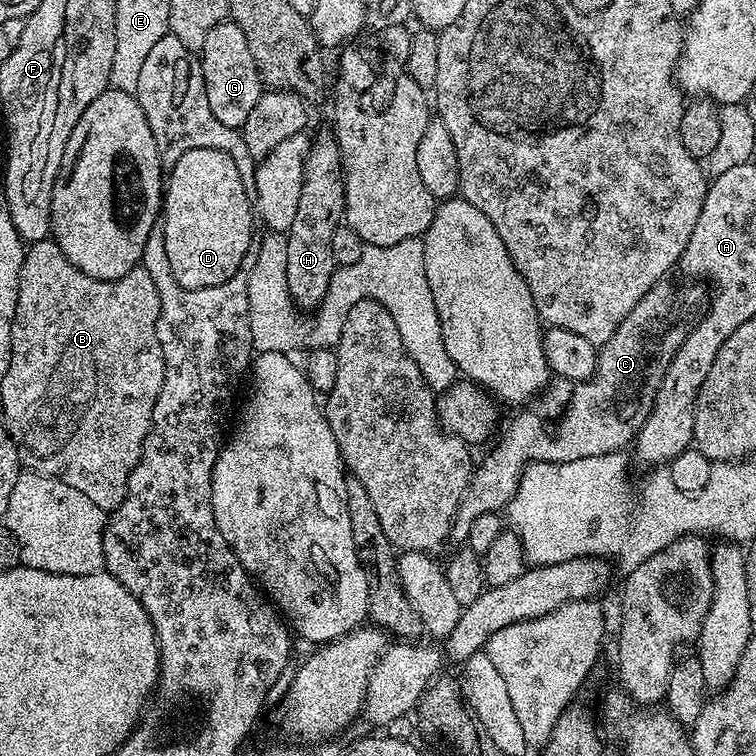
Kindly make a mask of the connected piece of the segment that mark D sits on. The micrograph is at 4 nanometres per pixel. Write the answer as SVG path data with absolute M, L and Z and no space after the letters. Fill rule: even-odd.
M195 147L194 150L188 150L182 154L182 157L178 158L178 162L169 169L162 198L162 221L160 227L163 230L163 237L166 243L166 258L169 259L170 270L174 273L175 281L178 282L183 289L210 289L214 286L220 286L224 282L229 281L237 272L238 266L242 264L246 250L249 249L249 244L254 238L254 232L252 232L254 206L249 189L247 192L245 184L247 184L245 177L238 173L237 164L232 158L224 151L214 150L208 147Z

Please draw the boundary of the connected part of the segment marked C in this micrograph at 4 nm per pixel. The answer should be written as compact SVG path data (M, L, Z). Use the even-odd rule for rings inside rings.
M661 282L652 287L622 318L618 330L610 334L604 344L599 345L596 354L596 369L589 380L573 384L571 380L553 379L548 387L535 397L512 420L508 433L500 440L500 445L475 465L472 481L468 484L468 493L464 495L456 520L452 523L453 541L467 541L470 534L470 522L487 512L499 513L507 509L514 494L520 489L520 480L524 477L524 469L532 462L578 462L578 458L594 458L611 452L624 452L635 441L642 430L650 410L656 405L656 395L664 381L670 362L678 354L682 342L692 333L701 316L706 311L706 292L700 288L675 288L669 282Z

